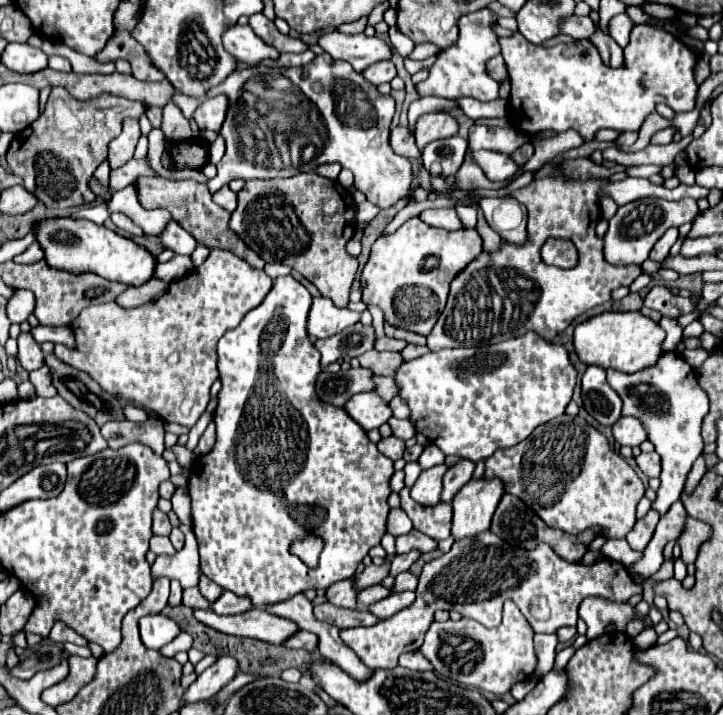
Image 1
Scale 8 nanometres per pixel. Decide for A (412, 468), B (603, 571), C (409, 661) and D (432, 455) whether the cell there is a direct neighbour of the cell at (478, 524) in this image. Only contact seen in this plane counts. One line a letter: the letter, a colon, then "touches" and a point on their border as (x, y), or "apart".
A: apart
B: touches (472, 536)
C: apart
D: apart

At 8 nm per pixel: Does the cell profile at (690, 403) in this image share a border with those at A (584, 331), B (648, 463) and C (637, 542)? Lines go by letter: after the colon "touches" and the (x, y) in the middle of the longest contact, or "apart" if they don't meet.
A: touches (638, 370)
B: touches (660, 461)
C: touches (655, 511)

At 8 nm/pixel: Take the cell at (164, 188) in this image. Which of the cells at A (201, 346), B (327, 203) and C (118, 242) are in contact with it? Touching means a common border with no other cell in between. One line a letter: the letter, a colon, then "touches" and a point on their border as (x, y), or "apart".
A: touches (238, 256)
B: touches (244, 240)
C: apart

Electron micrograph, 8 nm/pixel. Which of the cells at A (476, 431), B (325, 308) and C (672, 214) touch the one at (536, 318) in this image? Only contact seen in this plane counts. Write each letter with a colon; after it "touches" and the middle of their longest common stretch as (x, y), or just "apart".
A: touches (494, 343)
B: apart
C: touches (659, 198)

